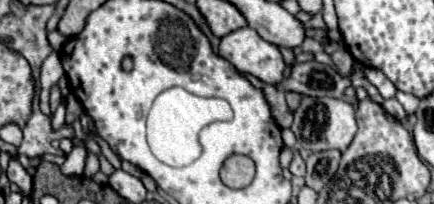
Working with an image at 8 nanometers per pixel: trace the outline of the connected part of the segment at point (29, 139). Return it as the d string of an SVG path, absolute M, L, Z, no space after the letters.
M34 100L34 112L24 128L24 140L18 148L18 152L26 154L28 158L36 158L36 156L44 156L44 154L62 154L60 150L52 148L52 142L66 138L66 134L70 134L68 126L64 126L58 132L52 132L50 116L44 116L40 112L38 100Z

